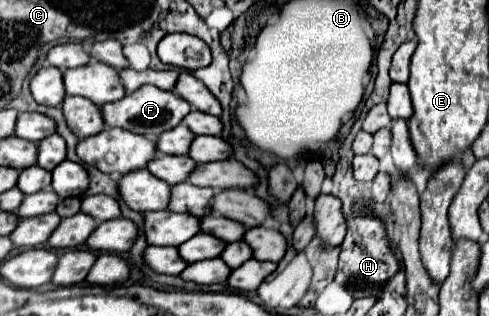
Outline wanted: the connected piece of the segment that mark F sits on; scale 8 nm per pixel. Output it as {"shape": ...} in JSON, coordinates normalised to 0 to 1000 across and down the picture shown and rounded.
{"shape":[[[294,269],[282,288],[262,294],[254,313],[209,339],[209,364],[213,364],[217,396],[245,402],[245,408],[258,408],[258,415],[270,415],[282,427],[299,427],[299,434],[323,434],[335,415],[356,408],[384,358],[389,358],[384,320],[376,320],[356,288],[331,288],[315,269]]]}

